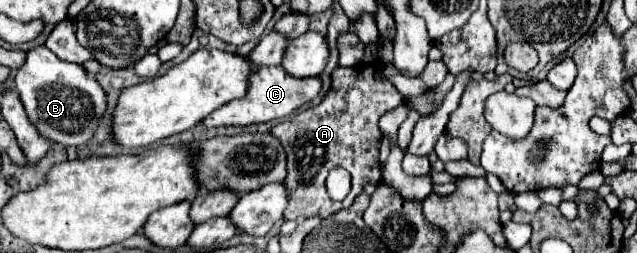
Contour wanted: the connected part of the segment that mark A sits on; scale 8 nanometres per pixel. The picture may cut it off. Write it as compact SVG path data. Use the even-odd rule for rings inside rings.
M381 61L361 63L359 67L337 67L333 71L333 87L317 107L311 107L295 115L291 121L273 127L273 135L277 135L285 147L289 167L289 175L285 179L289 205L283 217L329 217L331 213L349 207L353 199L361 193L365 183L381 183L379 119L402 103L403 98L395 85L383 75ZM335 167L347 169L353 177L353 187L343 201L333 201L331 197L327 197L325 179Z

